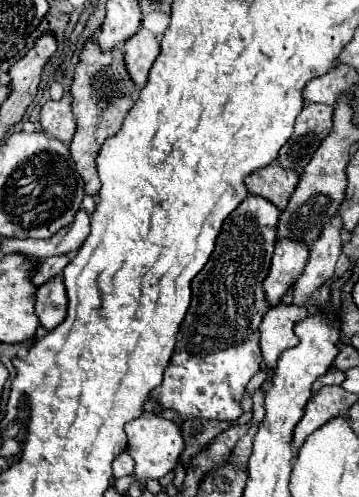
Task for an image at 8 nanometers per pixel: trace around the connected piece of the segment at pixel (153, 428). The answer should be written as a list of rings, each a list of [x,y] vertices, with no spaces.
[[[142,414],[140,418],[128,422],[124,426],[126,430],[126,436],[128,436],[128,452],[130,456],[134,458],[136,462],[136,478],[138,480],[146,480],[146,478],[162,478],[166,476],[168,472],[174,470],[176,466],[176,460],[180,458],[182,450],[184,450],[184,440],[182,440],[182,434],[180,434],[180,426],[162,418],[162,416],[156,416],[156,414]]]

